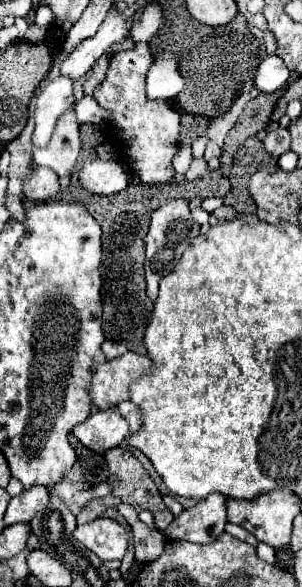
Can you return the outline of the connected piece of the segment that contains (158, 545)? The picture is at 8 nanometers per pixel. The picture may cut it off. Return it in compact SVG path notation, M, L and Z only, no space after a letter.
M121 503L121 505L117 505L117 509L125 517L125 521L131 525L135 559L139 563L155 561L165 547L165 535L159 529L151 529L145 523L141 523L139 517L137 517L137 511L133 507L127 507L125 503Z

